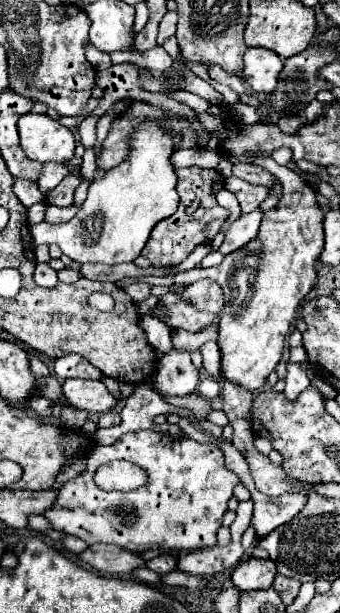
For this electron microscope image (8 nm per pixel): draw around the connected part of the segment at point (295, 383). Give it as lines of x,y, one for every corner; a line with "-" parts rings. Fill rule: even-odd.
289,362
287,364
287,378
285,378
287,386
285,386
283,394
285,394
285,398
289,402
295,402
295,398
299,398
299,394
303,390
307,390
307,386
311,386
305,370
307,370
307,364
305,362
301,362
301,364
291,364

